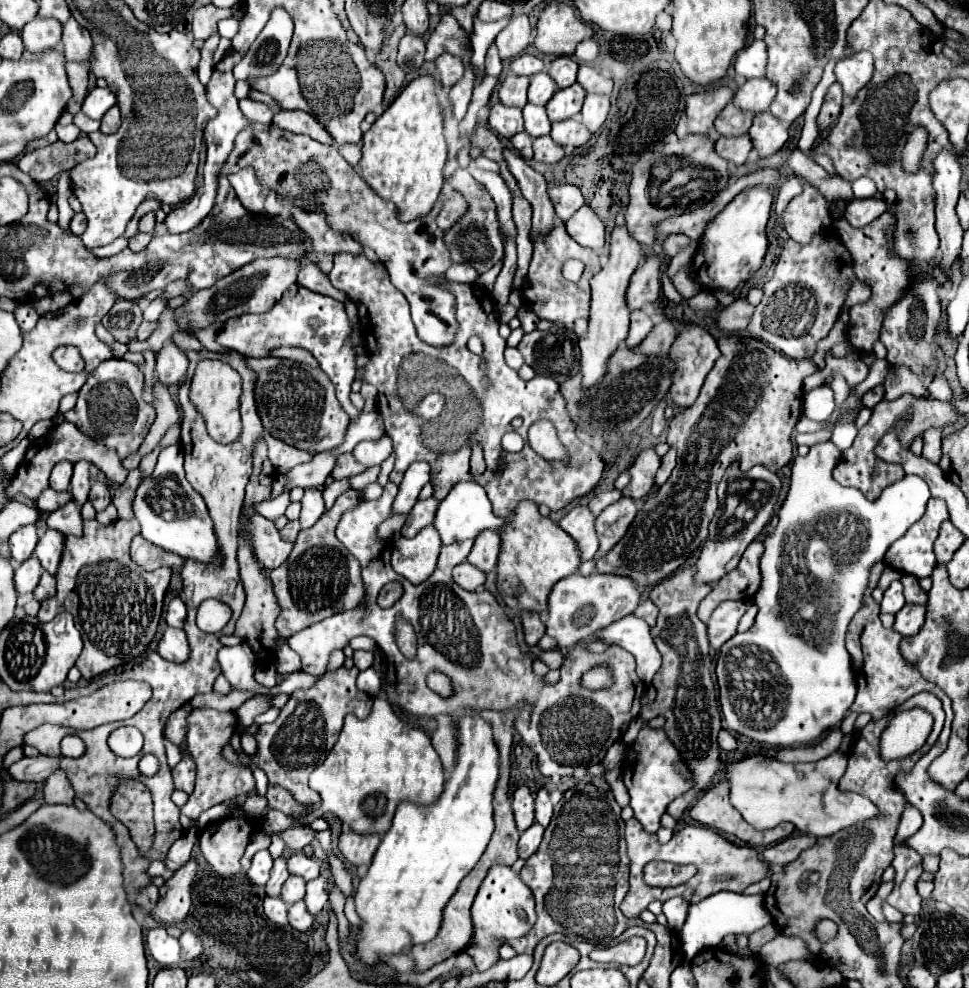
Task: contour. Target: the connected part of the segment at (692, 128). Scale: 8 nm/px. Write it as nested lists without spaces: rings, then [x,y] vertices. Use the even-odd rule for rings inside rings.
[[[728,87],[708,89],[694,93],[686,99],[686,111],[678,121],[676,135],[710,135],[714,119],[732,101],[732,91]]]

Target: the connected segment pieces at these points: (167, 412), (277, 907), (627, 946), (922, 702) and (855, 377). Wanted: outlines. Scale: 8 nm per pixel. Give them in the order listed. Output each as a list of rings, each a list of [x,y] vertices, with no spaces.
[[[155,377],[154,382],[154,396],[158,397],[158,401],[156,401],[156,413],[158,413],[158,417],[156,417],[156,421],[154,421],[154,425],[152,425],[152,429],[150,429],[150,433],[146,435],[146,439],[144,439],[144,443],[140,445],[140,449],[138,449],[138,453],[140,453],[140,457],[146,457],[148,453],[152,453],[154,449],[156,449],[156,445],[160,443],[160,439],[164,437],[164,433],[166,433],[166,429],[177,422],[181,421],[180,409],[177,403],[174,403],[174,400],[171,398],[168,387],[166,385],[162,385]]]
[[[266,897],[264,899],[264,913],[270,921],[274,921],[278,925],[288,925],[286,911],[288,911],[288,905],[280,897]]]
[[[632,937],[608,949],[596,949],[590,953],[590,959],[602,963],[620,963],[620,965],[636,966],[646,953],[646,940],[642,937]]]
[[[918,693],[916,697],[908,699],[904,705],[898,706],[900,711],[907,709],[914,709],[914,707],[920,707],[920,709],[926,709],[928,713],[932,713],[934,717],[934,725],[932,725],[932,733],[928,737],[928,747],[932,747],[942,731],[942,725],[944,725],[944,709],[942,709],[942,703],[938,697],[934,697],[932,693]]]
[[[830,351],[826,353],[826,366],[821,370],[821,376],[808,376],[803,381],[803,391],[808,391],[818,387],[828,380],[834,377],[834,375],[840,375],[846,379],[848,385],[858,385],[866,379],[868,375],[868,365],[858,359],[858,361],[850,361],[846,357],[834,357]]]

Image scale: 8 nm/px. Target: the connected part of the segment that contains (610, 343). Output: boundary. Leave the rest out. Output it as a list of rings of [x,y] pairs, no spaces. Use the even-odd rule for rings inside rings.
[[[616,225],[610,233],[610,261],[606,267],[602,267],[592,279],[592,305],[590,305],[590,327],[588,335],[580,337],[580,351],[582,351],[582,375],[584,375],[584,385],[596,385],[604,373],[606,373],[606,361],[608,357],[618,349],[618,345],[626,339],[628,333],[628,315],[630,311],[626,309],[626,289],[630,283],[632,273],[636,271],[638,263],[642,257],[642,247],[634,237],[630,237],[626,225]]]

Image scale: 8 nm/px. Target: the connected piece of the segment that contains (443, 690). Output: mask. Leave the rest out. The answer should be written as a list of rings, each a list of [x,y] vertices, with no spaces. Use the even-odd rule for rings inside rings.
[[[430,673],[430,677],[426,677],[426,685],[432,691],[438,691],[440,697],[452,697],[452,687],[450,687],[450,677],[446,677],[444,673]]]

